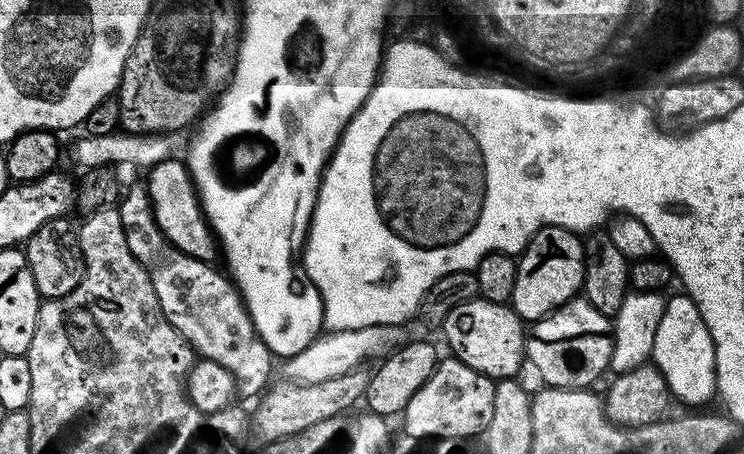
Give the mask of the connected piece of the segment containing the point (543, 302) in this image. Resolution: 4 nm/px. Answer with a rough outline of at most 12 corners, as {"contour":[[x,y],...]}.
{"contour":[[539,228],[519,253],[510,306],[540,321],[584,287],[584,240]]}

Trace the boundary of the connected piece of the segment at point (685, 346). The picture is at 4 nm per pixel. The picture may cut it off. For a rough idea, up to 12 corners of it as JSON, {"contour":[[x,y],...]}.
{"contour":[[686,294],[669,295],[651,363],[673,397],[716,391],[714,338]]}

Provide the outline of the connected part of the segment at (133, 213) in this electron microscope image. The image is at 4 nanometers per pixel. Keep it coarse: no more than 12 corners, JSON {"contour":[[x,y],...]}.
{"contour":[[143,183],[118,207],[162,314],[240,396],[269,387],[274,357],[239,288],[173,248]]}

